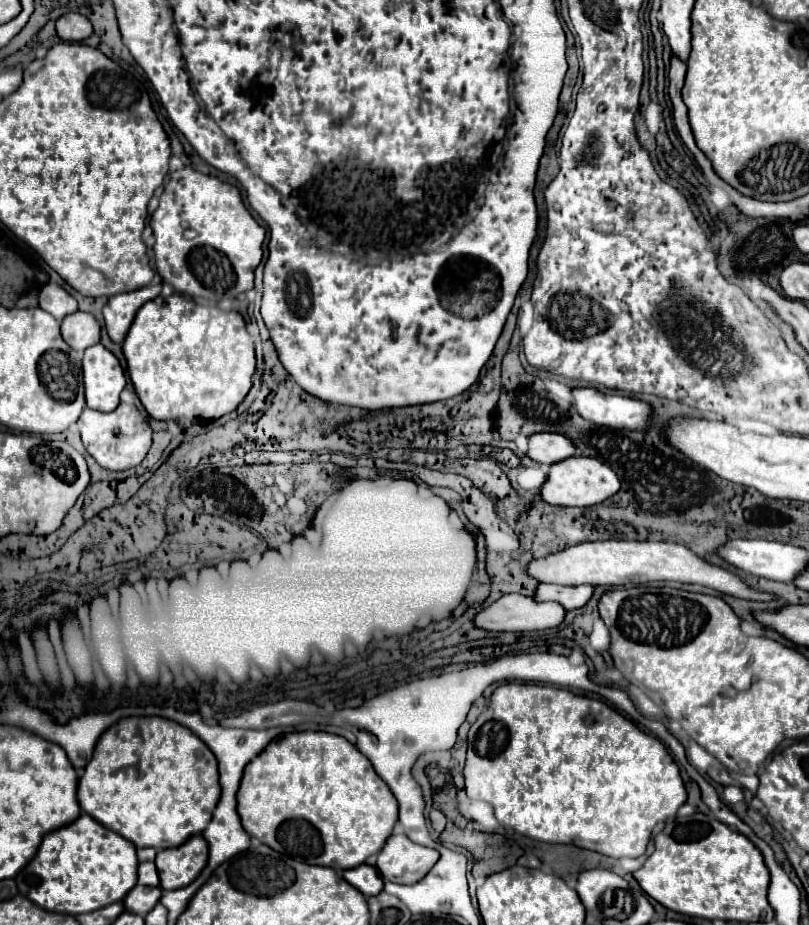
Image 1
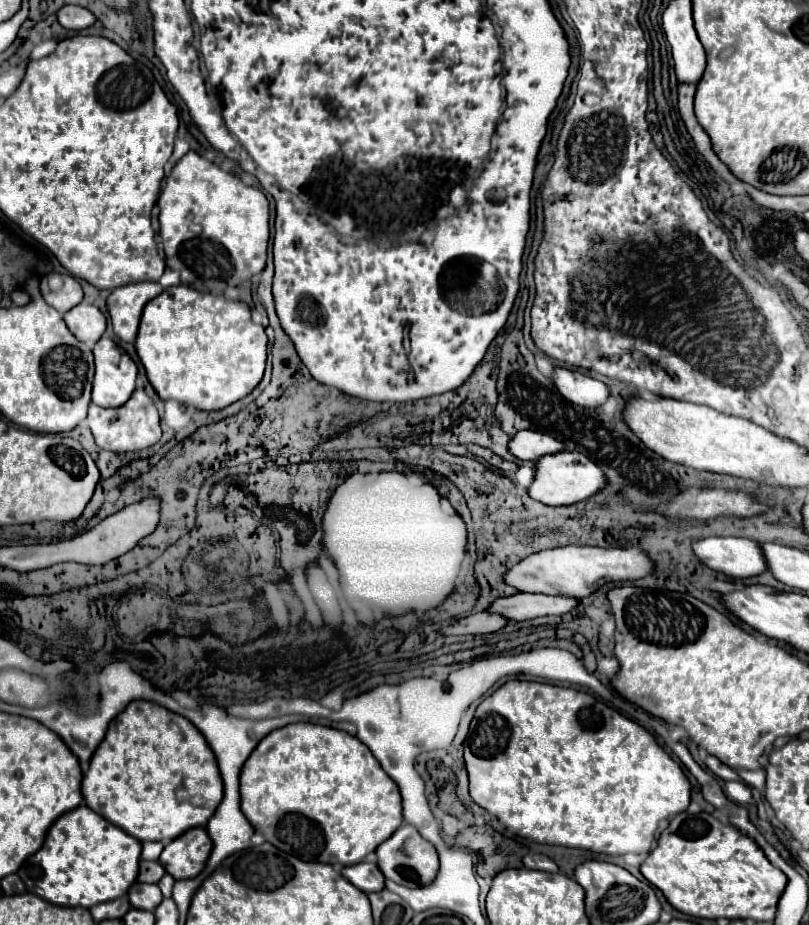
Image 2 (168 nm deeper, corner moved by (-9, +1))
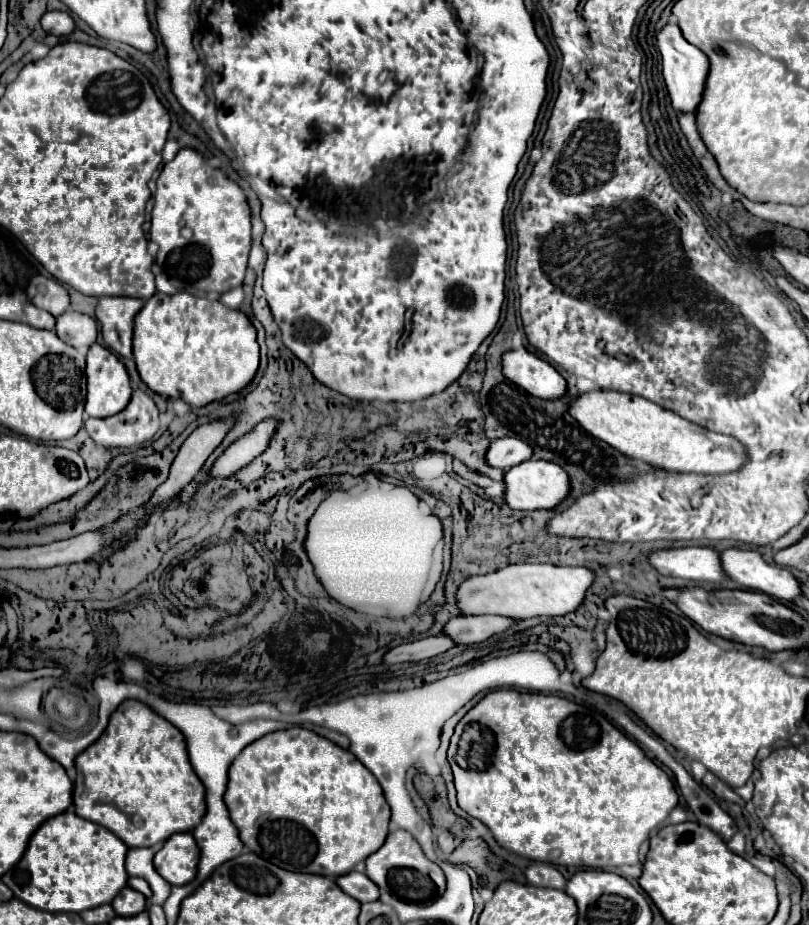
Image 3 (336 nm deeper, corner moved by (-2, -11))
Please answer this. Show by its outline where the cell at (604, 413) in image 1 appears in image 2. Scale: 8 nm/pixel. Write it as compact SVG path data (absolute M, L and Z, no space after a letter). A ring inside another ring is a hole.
M558 368L554 380L556 380L556 388L560 390L560 394L568 402L574 402L578 406L598 408L610 398L610 390L604 382L594 380L590 376L584 376L576 370Z

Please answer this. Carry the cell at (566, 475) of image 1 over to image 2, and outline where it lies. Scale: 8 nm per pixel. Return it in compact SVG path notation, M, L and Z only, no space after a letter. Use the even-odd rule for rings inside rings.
M558 452L558 454L544 456L536 462L536 468L538 472L528 492L534 500L548 506L570 506L606 488L606 474L602 474L602 470L598 470L598 466L590 462L590 458L578 452Z

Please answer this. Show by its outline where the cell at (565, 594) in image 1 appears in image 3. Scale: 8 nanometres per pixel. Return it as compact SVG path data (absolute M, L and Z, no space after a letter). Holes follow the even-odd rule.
M455 616L443 626L443 634L455 638L455 644L479 644L513 624L503 616Z

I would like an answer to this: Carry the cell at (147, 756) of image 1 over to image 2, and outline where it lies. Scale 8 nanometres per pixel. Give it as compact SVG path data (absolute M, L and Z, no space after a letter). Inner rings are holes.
M136 700L126 706L106 732L98 750L90 760L90 770L82 780L82 796L86 806L102 814L108 822L122 828L140 842L172 842L190 828L206 826L214 810L222 802L222 778L214 752L210 750L202 732L186 718L154 704Z

